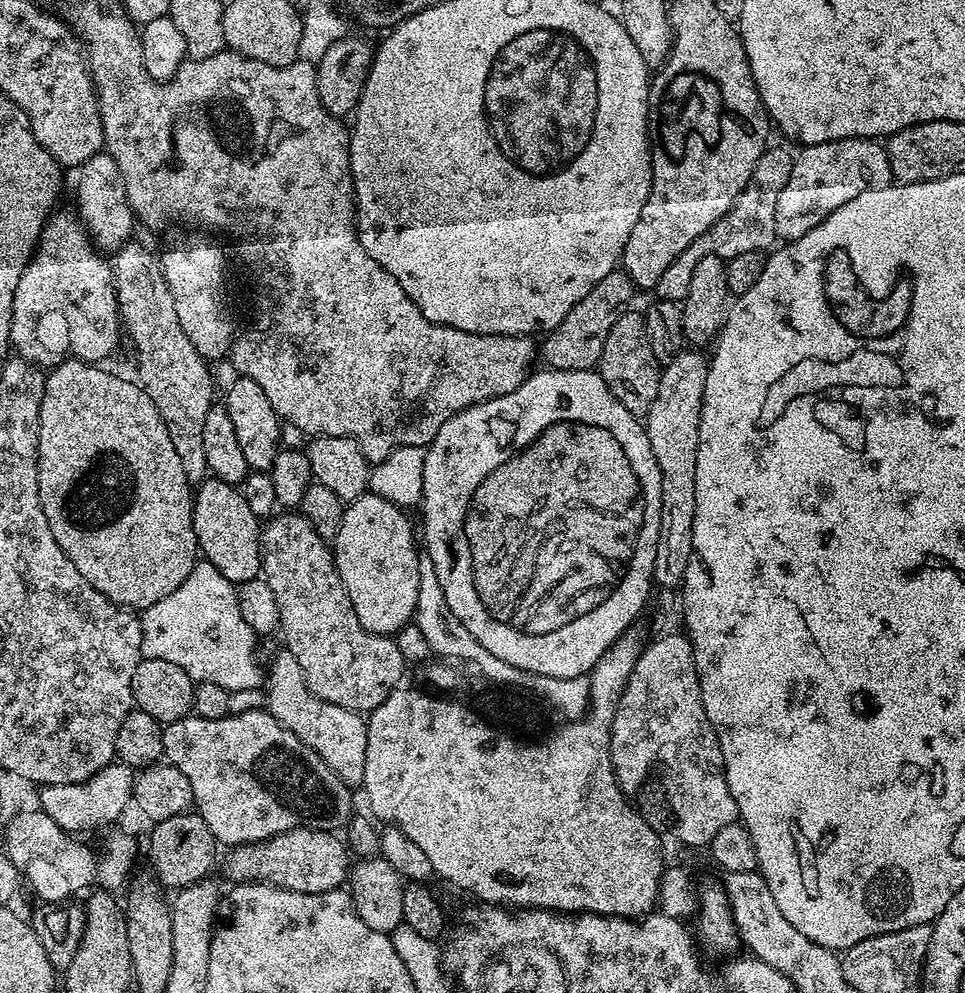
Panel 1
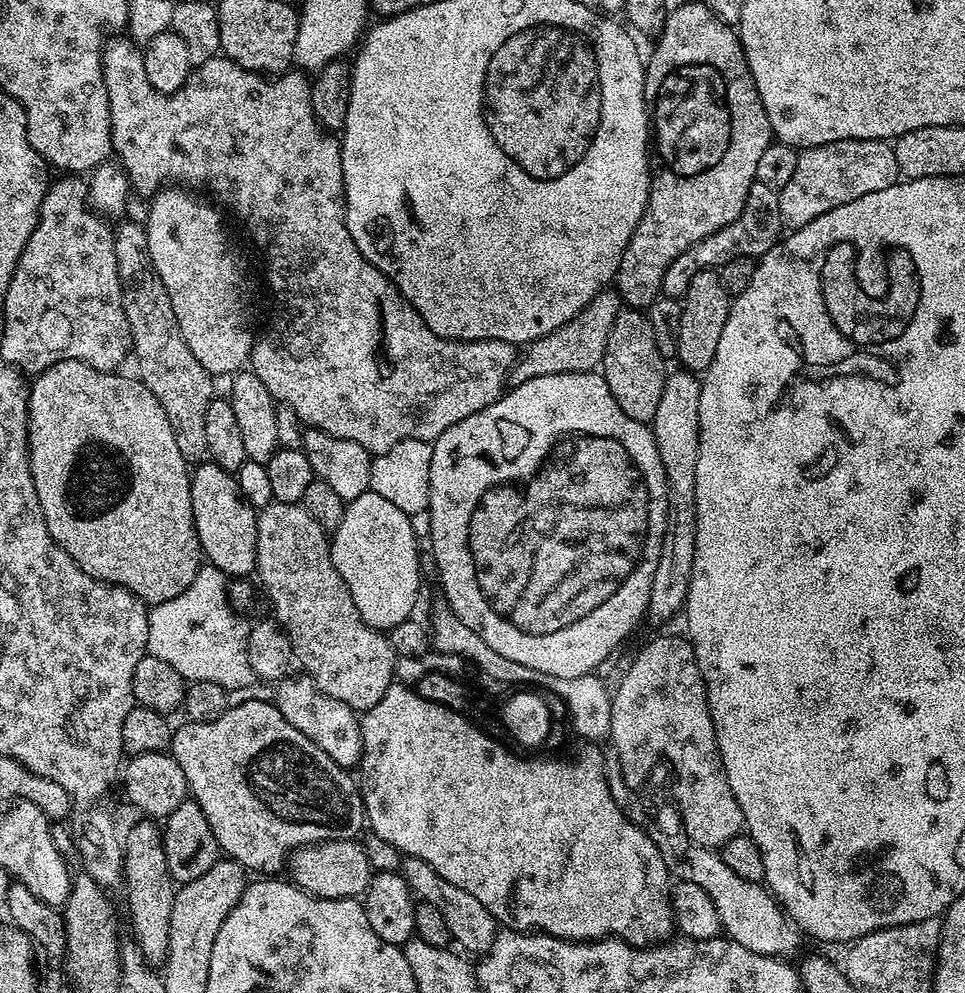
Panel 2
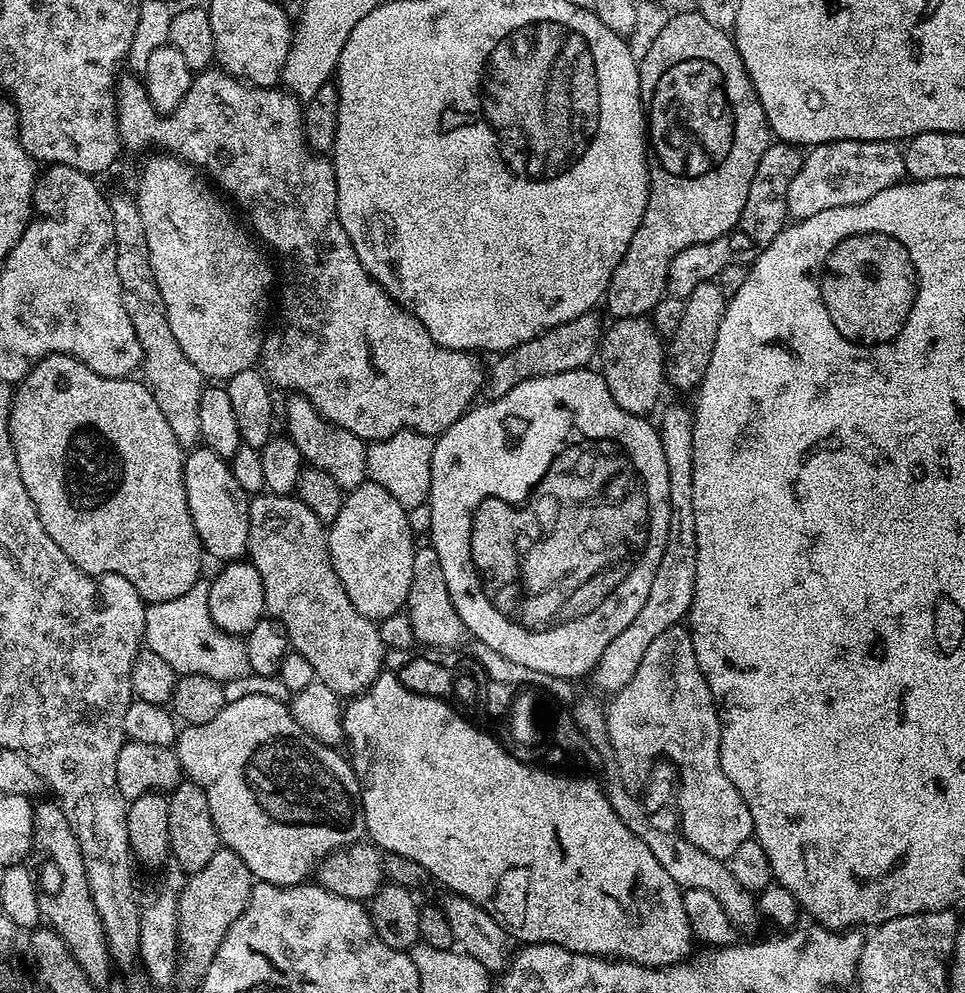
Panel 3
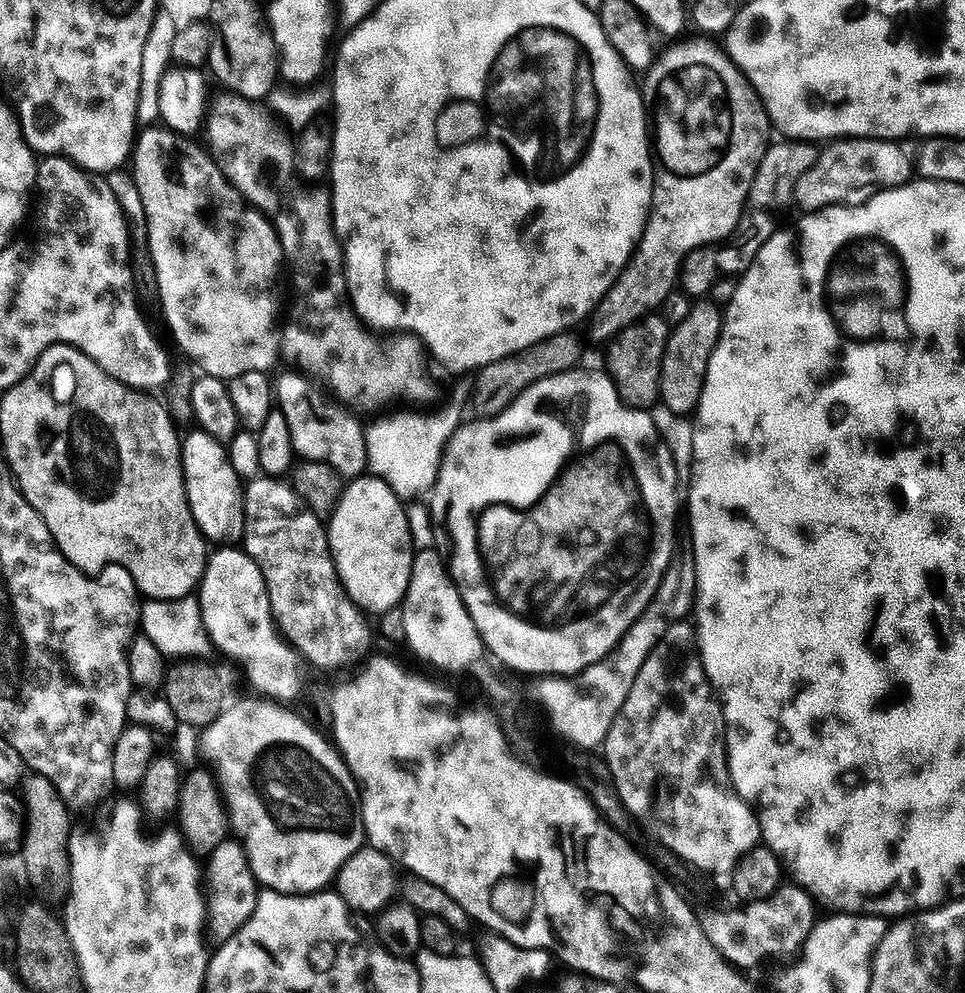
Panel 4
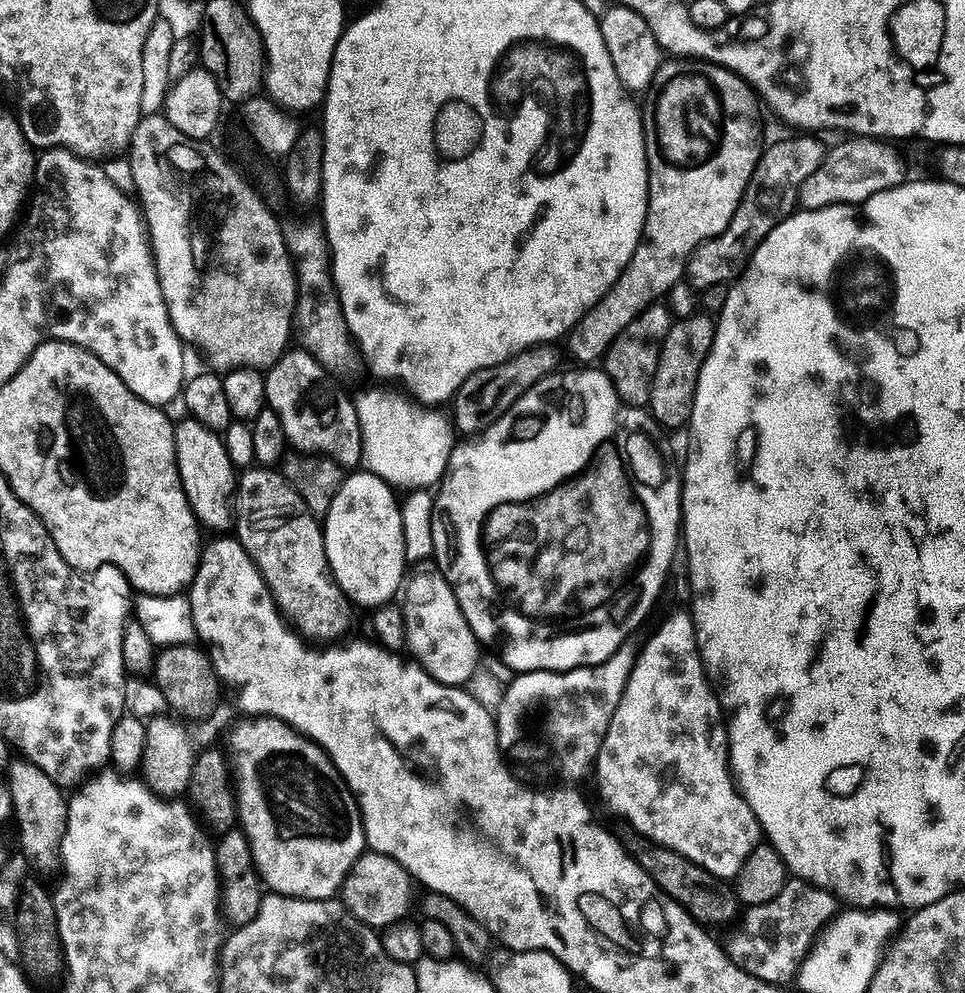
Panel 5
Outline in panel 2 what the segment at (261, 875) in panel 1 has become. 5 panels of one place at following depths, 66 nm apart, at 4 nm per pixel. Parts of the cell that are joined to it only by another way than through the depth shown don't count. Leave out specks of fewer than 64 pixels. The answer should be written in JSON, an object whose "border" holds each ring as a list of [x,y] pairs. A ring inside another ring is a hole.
{"border":[[[327,840],[322,844],[308,845],[293,852],[288,862],[292,868],[291,881],[314,897],[324,897],[327,900],[351,899],[363,895],[372,877],[372,867],[365,853],[363,843],[355,840]]]}

